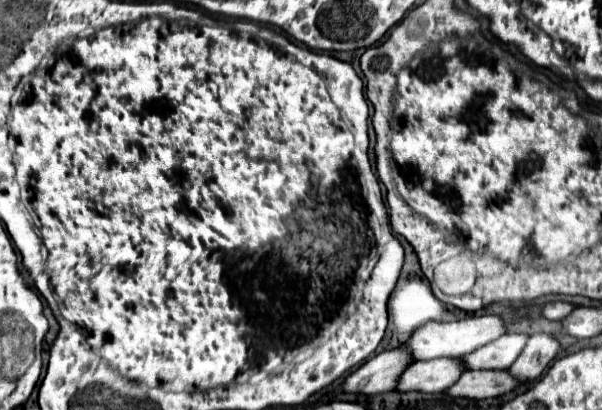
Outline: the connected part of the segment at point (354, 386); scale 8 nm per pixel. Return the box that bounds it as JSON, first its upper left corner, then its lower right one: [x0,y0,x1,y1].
[342,348,414,394]

